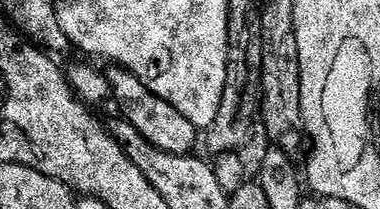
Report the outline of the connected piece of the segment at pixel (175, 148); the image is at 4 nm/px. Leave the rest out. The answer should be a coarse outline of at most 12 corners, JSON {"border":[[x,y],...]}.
{"border":[[105,71],[112,102],[148,144],[189,155],[193,126],[132,71]]}

